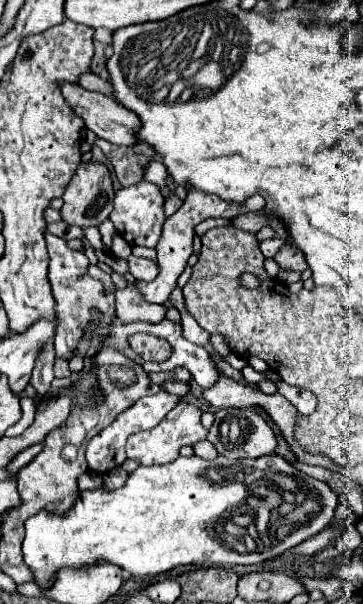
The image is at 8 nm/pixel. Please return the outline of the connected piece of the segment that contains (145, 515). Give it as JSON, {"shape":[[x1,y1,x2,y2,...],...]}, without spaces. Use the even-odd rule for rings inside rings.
{"shape":[[179,457,167,465,137,467,129,473,125,485,115,491,93,489,79,493,73,509,67,515,39,511,25,523,23,559,35,573,35,583,49,587,51,579,61,567,83,567,97,559,115,563,135,577,147,577,171,571,179,565,213,565,213,567,235,567,263,563,271,557,281,555,287,549,297,547,309,537,315,537,327,525,331,525,337,509,337,493,329,487,317,487,321,509,311,519,309,527,301,527,285,537,277,547,263,553,241,555,217,537,215,525,221,523,221,515,239,507,247,497,249,489,243,482,223,481,213,483,205,473,208,469,225,469,229,459,217,457,205,461,201,457]]}

